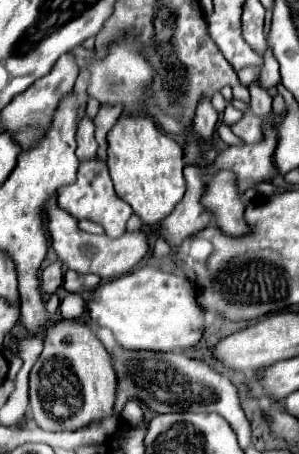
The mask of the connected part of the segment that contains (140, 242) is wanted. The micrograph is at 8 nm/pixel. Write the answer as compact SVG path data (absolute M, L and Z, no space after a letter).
M56 195L48 199L48 203L44 207L44 213L48 217L48 237L50 237L52 249L56 251L58 259L68 269L74 269L78 273L96 273L102 279L114 279L114 277L130 273L150 249L148 233L144 229L124 233L118 239L110 239L106 235L90 235L90 233L80 231L76 219L72 215L68 215L64 209L58 207Z

